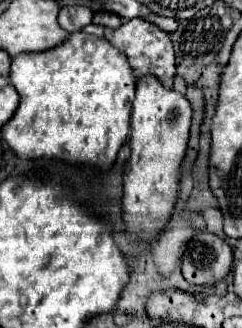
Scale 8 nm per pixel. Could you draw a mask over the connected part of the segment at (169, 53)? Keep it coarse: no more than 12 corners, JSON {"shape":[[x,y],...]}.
{"shape":[[141,18],[105,30],[135,80],[145,74],[173,88],[169,34]]}

